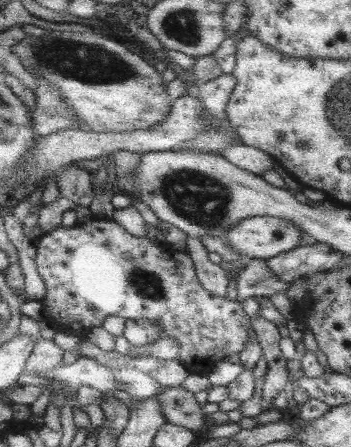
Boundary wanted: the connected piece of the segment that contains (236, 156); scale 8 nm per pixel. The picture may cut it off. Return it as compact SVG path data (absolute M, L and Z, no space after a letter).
M244 143L242 145L230 144L222 148L219 154L230 163L236 165L236 167L260 176L264 171L273 169L275 161L265 151Z

